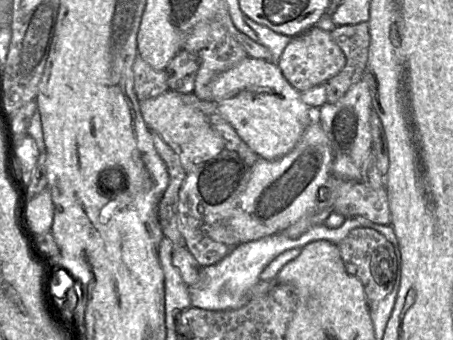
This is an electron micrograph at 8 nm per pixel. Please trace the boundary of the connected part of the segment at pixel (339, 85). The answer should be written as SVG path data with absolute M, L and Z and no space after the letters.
M360 22L336 26L330 35L345 56L343 68L323 84L326 88L326 101L333 104L363 77L370 34L368 23Z

